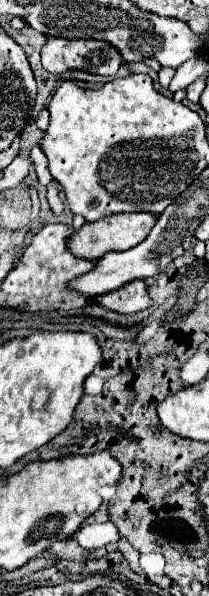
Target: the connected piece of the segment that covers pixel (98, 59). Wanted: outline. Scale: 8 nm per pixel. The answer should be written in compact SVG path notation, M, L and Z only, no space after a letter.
M48 38L42 48L42 66L52 74L78 68L92 74L116 76L122 64L120 52L106 40Z

